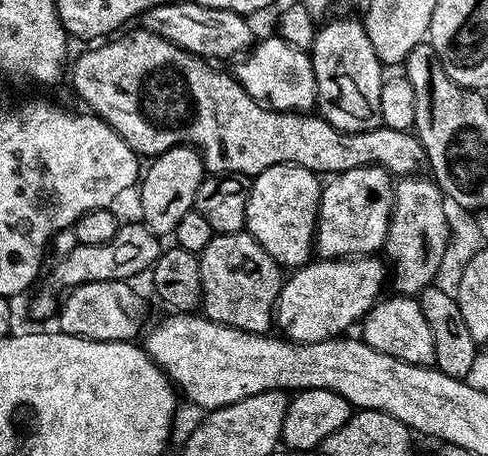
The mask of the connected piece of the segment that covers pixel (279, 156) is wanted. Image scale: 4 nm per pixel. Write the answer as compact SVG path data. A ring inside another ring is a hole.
M136 29L132 35L119 38L92 46L95 47L92 51L85 52L75 64L70 64L69 75L71 71L71 83L80 101L87 106L84 108L108 123L140 157L154 157L186 145L203 156L203 165L208 172L235 171L248 177L257 176L265 169L282 163L296 163L298 167L316 173L328 171L326 174L331 177L358 167L383 167L392 176L404 177L424 166L425 156L419 136L411 131L381 126L365 133L347 135L344 131L333 129L333 125L326 123L318 114L274 111L263 106L245 93L234 74L218 71L215 68L218 66L165 41L165 37L159 37L157 33Z

